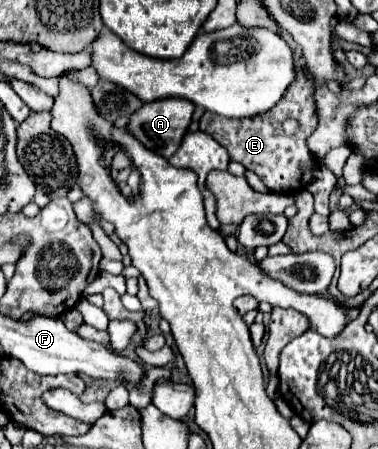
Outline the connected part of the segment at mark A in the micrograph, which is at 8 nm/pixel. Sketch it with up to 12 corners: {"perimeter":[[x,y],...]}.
{"perimeter":[[192,101],[144,103],[128,131],[170,159],[182,143]]}

